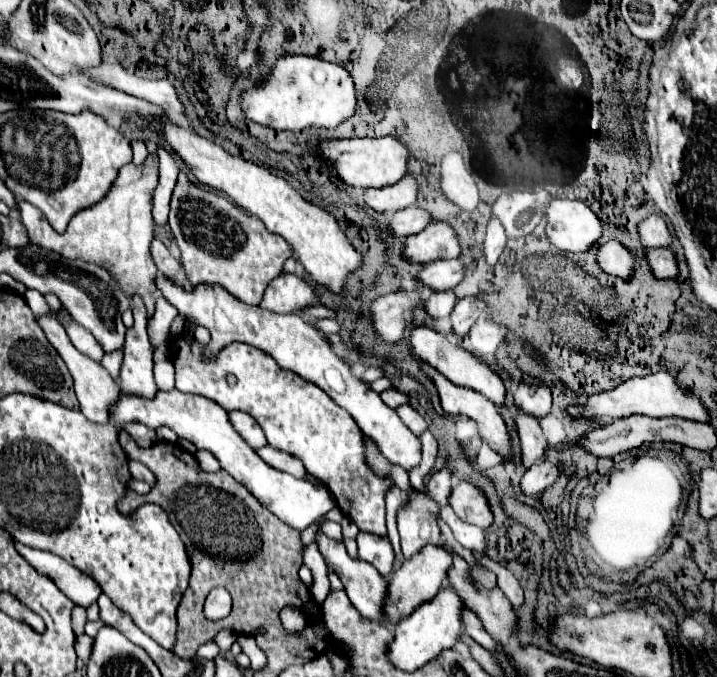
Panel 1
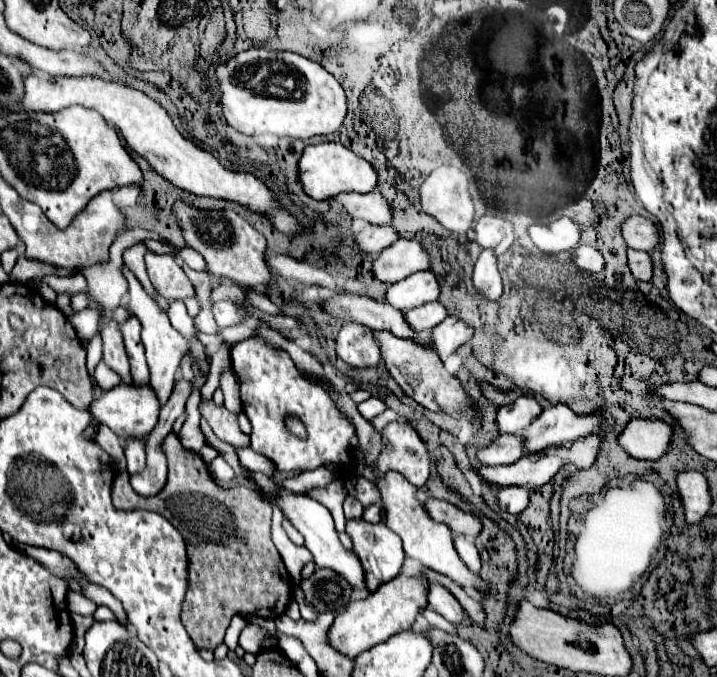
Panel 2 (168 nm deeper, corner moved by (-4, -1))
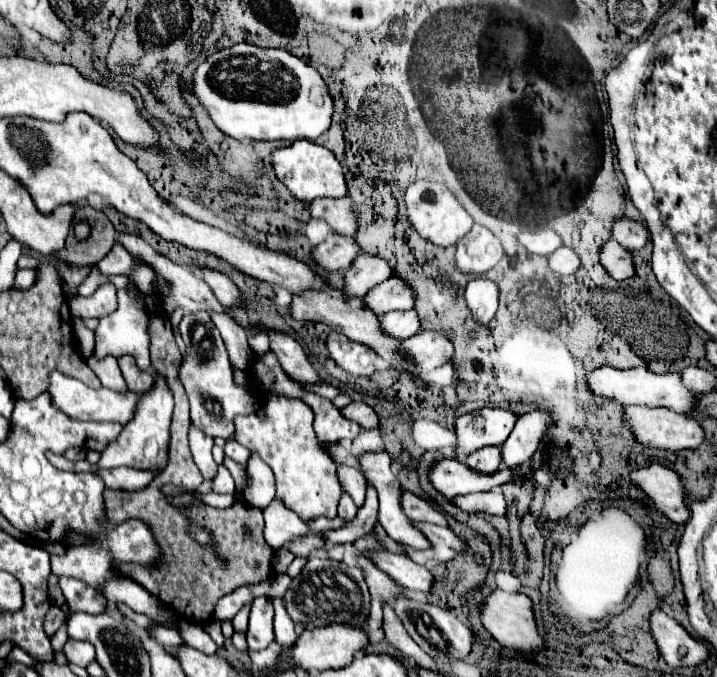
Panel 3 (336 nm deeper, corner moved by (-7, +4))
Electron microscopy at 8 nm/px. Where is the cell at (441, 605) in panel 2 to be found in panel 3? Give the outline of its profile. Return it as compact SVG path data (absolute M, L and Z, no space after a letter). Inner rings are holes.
M386 550L366 552L366 558L372 564L376 564L384 574L388 574L404 590L428 594L428 590L432 586L432 574L424 566L418 566L418 564L410 562L410 558L392 554Z

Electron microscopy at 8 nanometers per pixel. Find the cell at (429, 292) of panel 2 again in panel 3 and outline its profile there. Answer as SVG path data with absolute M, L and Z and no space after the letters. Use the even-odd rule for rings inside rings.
M388 278L362 298L362 306L380 318L392 310L410 310L414 294L410 294L410 286L402 278Z

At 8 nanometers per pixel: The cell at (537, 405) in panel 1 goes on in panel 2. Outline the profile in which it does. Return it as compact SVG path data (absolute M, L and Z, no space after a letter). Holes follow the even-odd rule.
M519 395L513 403L503 405L497 411L497 425L503 433L519 433L529 427L531 421L543 411L541 403L533 395Z

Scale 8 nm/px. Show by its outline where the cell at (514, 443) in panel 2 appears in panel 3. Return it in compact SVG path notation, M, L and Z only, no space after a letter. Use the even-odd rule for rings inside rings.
M488 446L486 450L476 450L474 454L470 454L464 464L480 474L494 474L502 468L502 456L498 454L496 446Z

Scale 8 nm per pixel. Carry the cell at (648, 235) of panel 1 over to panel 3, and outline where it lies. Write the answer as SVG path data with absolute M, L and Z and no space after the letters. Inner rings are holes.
M622 218L614 224L612 228L612 238L624 246L626 250L640 250L646 242L648 242L648 230L644 228L644 224L632 222L628 218Z

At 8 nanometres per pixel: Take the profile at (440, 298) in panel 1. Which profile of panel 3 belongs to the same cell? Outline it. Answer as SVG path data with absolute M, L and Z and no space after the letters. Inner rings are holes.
M414 310L384 314L380 318L380 330L384 336L390 336L396 340L406 340L406 338L414 336L414 332L420 332L418 316L414 314Z

